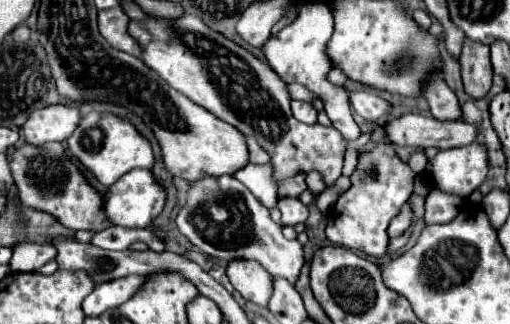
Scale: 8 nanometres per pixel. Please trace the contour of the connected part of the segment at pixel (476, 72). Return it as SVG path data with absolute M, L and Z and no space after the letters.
M465 39L459 61L461 61L461 79L465 93L473 99L485 97L491 89L491 79L493 79L489 45Z

